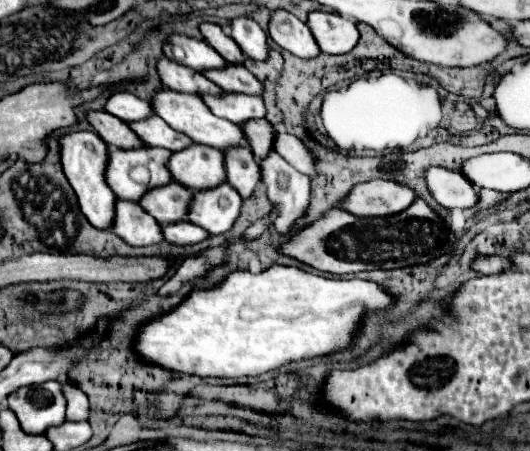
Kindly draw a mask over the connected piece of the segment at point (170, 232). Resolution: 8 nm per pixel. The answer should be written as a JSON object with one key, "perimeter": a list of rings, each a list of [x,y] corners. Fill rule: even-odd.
{"perimeter":[[[188,221],[164,225],[162,233],[164,233],[166,241],[174,243],[174,245],[194,245],[194,243],[200,243],[210,237],[202,227],[196,227],[194,223],[188,223]]]}

